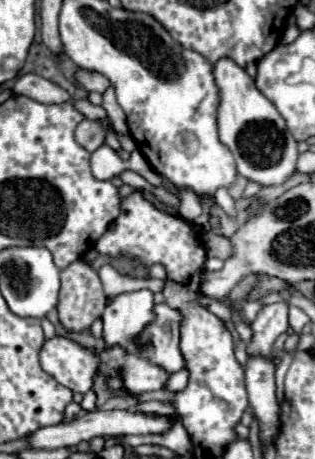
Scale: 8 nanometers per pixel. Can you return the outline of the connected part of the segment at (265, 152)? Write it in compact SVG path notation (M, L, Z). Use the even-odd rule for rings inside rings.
M219 59L213 67L213 73L221 93L217 117L219 139L231 149L239 175L261 185L279 185L289 179L295 173L295 157L299 151L295 151L297 141L291 133L287 133L285 119L279 115L275 105L257 89L255 81L233 59Z

